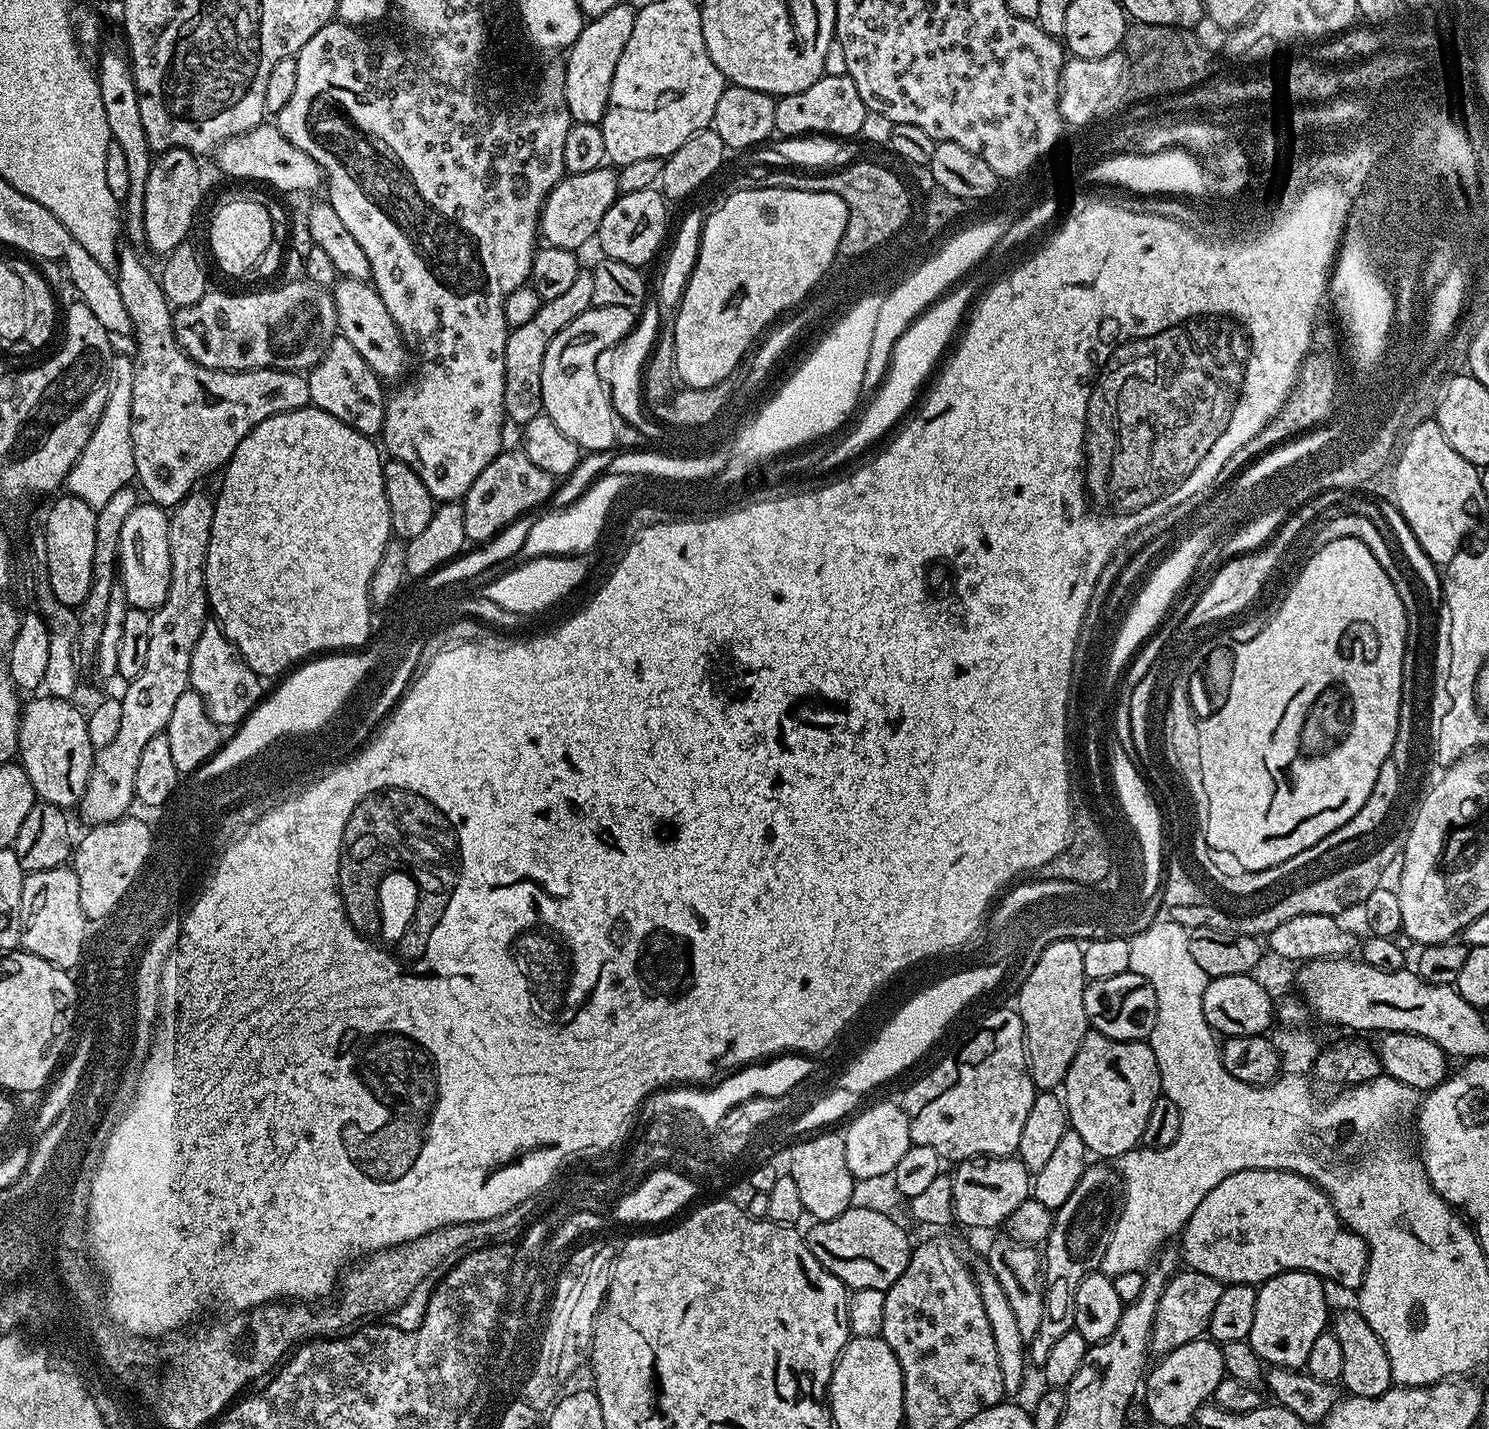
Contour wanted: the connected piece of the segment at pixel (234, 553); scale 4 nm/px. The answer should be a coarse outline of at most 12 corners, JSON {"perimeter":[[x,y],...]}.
{"perimeter":[[266,418],[215,493],[211,615],[257,676],[374,632],[377,441]]}

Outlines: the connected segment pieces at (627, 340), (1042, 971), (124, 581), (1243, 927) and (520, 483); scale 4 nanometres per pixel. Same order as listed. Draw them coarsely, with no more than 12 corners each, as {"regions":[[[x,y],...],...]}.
{"regions":[[[645,301],[632,331],[604,351],[612,408],[648,440],[640,412],[643,370],[659,335],[660,307]],[[1046,946],[1015,997],[1028,1076],[1063,1085],[1090,1031],[1084,949]],[[140,502],[122,525],[118,583],[151,613],[170,590],[169,513]],[[1399,835],[1370,855],[1286,893],[1231,916],[1211,902],[1167,909],[1189,930],[1266,938],[1302,914],[1340,918],[1385,883]],[[500,451],[462,503],[469,541],[545,503],[554,478]]]}

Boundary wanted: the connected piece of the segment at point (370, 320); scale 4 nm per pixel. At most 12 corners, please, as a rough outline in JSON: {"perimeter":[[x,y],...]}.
{"perimeter":[[368,280],[330,291],[336,327],[381,381],[398,379],[410,352]]}

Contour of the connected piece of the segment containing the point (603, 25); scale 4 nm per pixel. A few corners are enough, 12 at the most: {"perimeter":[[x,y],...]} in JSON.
{"perimeter":[[637,9],[591,17],[562,68],[575,123],[606,114]]}

